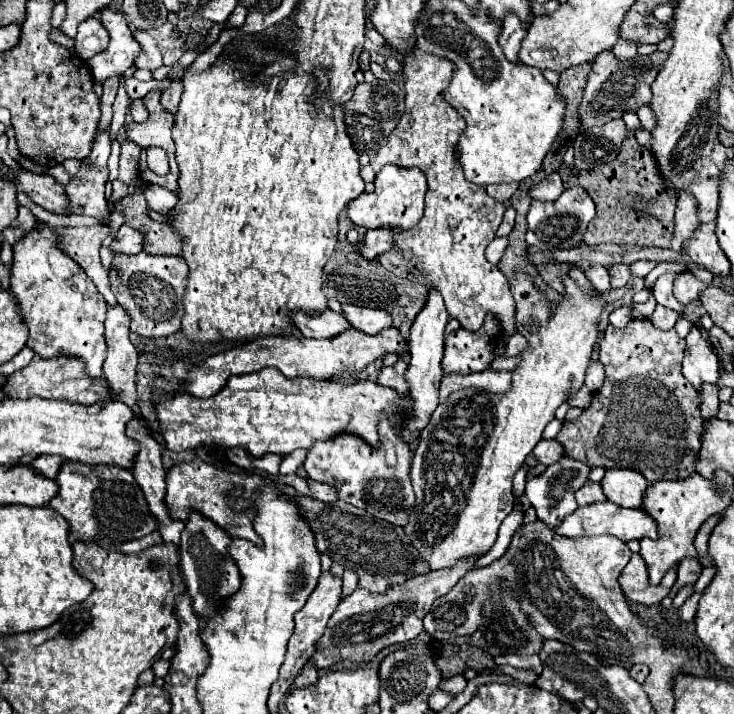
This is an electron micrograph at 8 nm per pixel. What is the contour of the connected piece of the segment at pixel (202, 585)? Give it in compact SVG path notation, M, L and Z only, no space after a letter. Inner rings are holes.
M197 510L189 512L189 520L185 524L185 530L181 532L179 552L181 552L181 570L187 584L187 594L193 600L193 608L197 616L205 616L205 618L213 616L215 608L223 604L223 598L231 596L241 584L239 570L227 554L229 544L231 538L221 526L217 526L213 520L205 518Z

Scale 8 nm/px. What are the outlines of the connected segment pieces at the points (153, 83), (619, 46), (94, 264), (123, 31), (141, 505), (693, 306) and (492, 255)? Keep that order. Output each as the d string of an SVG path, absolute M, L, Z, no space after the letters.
M125 78L125 88L131 99L142 99L147 92L151 90L165 90L167 86L171 83L170 78L165 78L163 80L150 80L149 82L140 82L135 78Z
M617 42L611 52L617 54L617 60L627 62L627 60L635 58L635 54L637 54L637 44L631 44L631 42Z
M93 226L93 228L57 228L59 232L59 246L85 270L85 274L93 280L101 296L105 298L107 304L115 306L117 300L111 292L109 286L109 276L107 270L103 268L99 260L99 248L103 238L109 234L109 226Z
M105 6L97 18L109 32L109 46L95 54L87 64L95 80L105 82L109 74L121 76L129 66L133 66L133 58L137 56L137 42L133 42L131 28L127 24L125 14L115 6Z
M65 462L57 476L57 484L59 494L51 500L51 508L67 520L69 532L75 536L75 540L113 548L121 542L143 538L157 528L139 484L125 468Z
M693 300L693 302L689 302L685 308L683 308L683 318L687 318L689 322L693 322L693 324L697 324L697 322L701 322L701 316L705 314L705 308L701 308L701 300Z
M493 238L493 242L489 242L489 246L487 246L487 250L485 250L487 260L489 260L491 264L495 264L495 266L497 266L507 246L507 238Z

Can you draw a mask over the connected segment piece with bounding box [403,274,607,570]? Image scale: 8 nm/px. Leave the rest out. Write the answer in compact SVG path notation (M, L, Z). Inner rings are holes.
M519 274L509 282L515 300L515 326L517 332L527 340L527 348L519 354L521 362L511 372L511 390L505 394L483 392L477 388L457 390L447 398L445 404L441 402L437 406L433 418L419 436L409 472L417 500L407 514L407 524L403 530L409 538L409 544L417 548L421 560L425 560L431 570L453 568L461 558L483 556L491 550L501 522L515 504L511 490L513 474L521 468L525 458L541 440L543 428L553 420L555 410L565 402L567 394L577 392L583 386L585 370L599 336L599 320L607 304L601 300L601 292L597 288L585 292L569 276L561 276L561 282L565 294L559 302L549 302L545 294L533 286L527 274Z

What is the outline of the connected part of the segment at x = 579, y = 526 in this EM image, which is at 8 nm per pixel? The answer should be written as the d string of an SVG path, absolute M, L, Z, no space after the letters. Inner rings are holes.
M605 500L599 504L589 504L589 506L581 506L577 508L573 514L565 516L563 522L559 522L555 526L557 534L563 534L567 538L579 538L579 536L597 536L597 534L609 534L619 538L621 542L629 542L629 540L639 540L639 538L657 538L657 524L653 522L653 518L649 518L649 514L645 514L643 510L629 510L629 508L621 508L615 506L613 502Z

